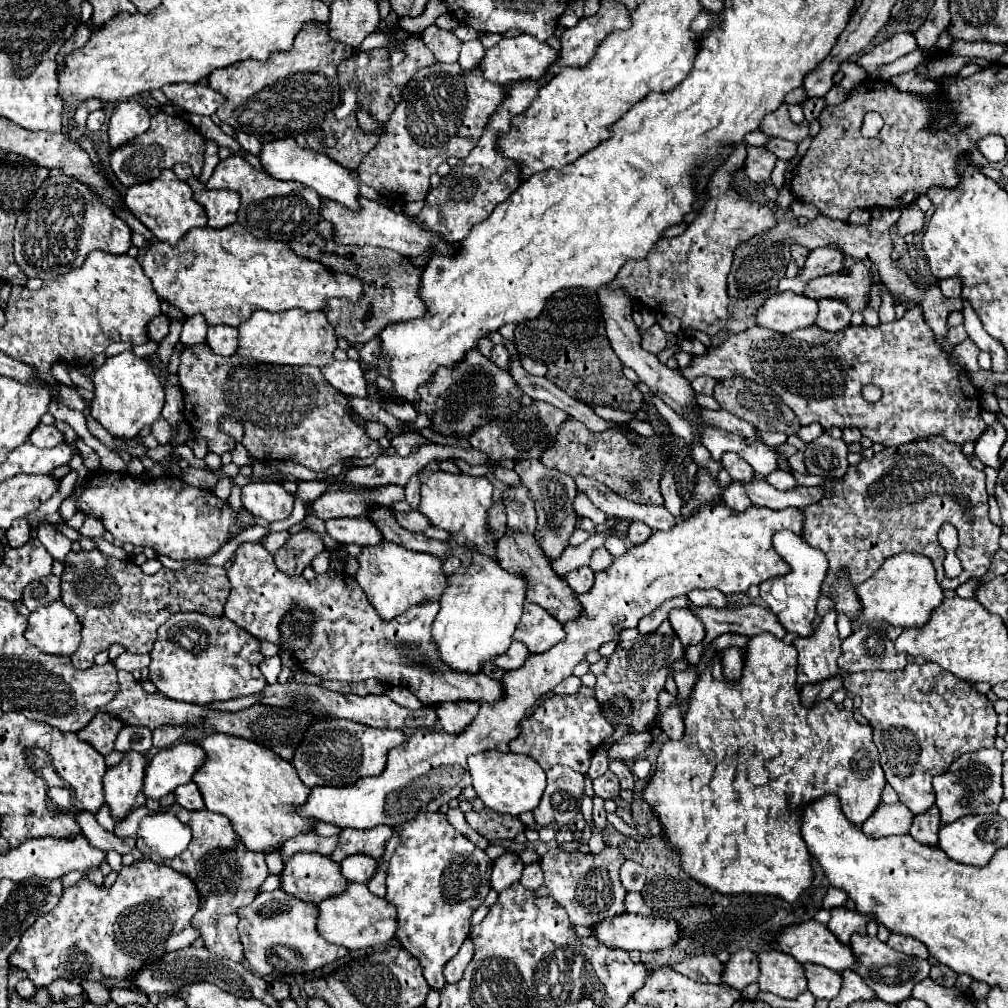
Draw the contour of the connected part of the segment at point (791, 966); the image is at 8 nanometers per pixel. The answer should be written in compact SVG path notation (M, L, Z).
M764 950L758 952L758 964L760 990L772 992L780 998L796 998L806 990L806 976L802 974L802 964L794 958L778 950Z

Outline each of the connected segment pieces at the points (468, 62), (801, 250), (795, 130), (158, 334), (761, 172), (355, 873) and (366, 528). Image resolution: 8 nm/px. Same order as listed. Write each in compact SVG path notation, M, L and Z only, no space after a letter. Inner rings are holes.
M476 38L476 40L470 40L470 42L462 42L462 50L460 50L460 66L462 70L472 70L480 64L480 60L484 58L486 50L482 46L482 42Z
M792 246L792 260L788 264L788 270L786 270L786 276L794 276L806 262L806 256L808 256L810 250L806 250L804 246Z
M782 104L776 112L772 114L766 114L760 122L760 130L766 134L766 136L778 136L778 138L784 138L784 140L790 140L790 142L796 142L800 144L806 136L808 136L808 122L804 124L794 124L788 116L788 110L786 110L786 104Z
M154 316L150 322L148 322L148 328L146 328L146 336L148 340L152 342L160 342L166 334L168 334L168 326L170 326L170 320L166 316Z
M748 146L748 156L744 164L744 172L752 182L764 182L770 178L770 172L774 170L776 158L770 154L764 146Z
M364 854L350 856L340 862L340 872L350 882L366 882L372 876L374 868L376 868L374 858L366 858Z
M338 518L338 520L328 520L326 522L326 534L334 538L336 542L342 544L378 544L382 542L382 534L378 532L376 526L368 518Z

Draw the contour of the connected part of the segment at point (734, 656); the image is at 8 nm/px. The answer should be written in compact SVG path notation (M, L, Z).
M726 648L722 650L722 664L724 664L724 674L728 680L736 682L742 674L742 662L744 662L744 652L740 648Z

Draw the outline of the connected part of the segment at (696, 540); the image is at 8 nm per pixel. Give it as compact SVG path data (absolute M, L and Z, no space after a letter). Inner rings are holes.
M724 504L714 506L702 506L698 512L694 512L690 518L676 522L666 532L652 532L652 536L638 546L630 546L626 554L614 556L612 564L596 572L594 584L588 592L578 594L578 602L582 606L582 612L576 620L564 622L566 640L558 646L550 648L546 654L530 654L522 668L508 670L502 676L502 688L504 696L498 702L480 702L480 710L476 718L470 722L470 726L464 732L458 734L446 734L444 730L416 730L408 744L390 750L388 762L382 774L374 778L362 778L350 786L314 786L310 790L308 800L296 808L296 812L302 818L314 818L320 822L330 822L338 828L354 828L354 830L366 830L378 824L394 826L398 822L408 822L414 818L414 814L426 810L436 812L442 804L448 804L452 798L458 798L460 792L470 786L470 772L466 766L466 758L470 754L478 754L484 750L510 750L508 744L518 738L520 734L520 722L526 718L528 710L534 706L534 702L540 700L540 696L548 694L556 684L560 684L564 678L572 676L572 670L576 664L580 664L590 650L598 650L602 644L610 640L618 640L618 632L624 628L636 628L640 618L656 610L660 604L664 604L670 598L684 596L694 588L716 588L724 594L734 592L746 592L752 584L760 584L768 578L776 578L790 572L790 566L782 562L778 554L774 554L774 548L770 546L772 534L778 530L792 530L796 534L802 534L802 510L784 508L784 510L766 510L758 506L750 506L746 512L730 510Z

